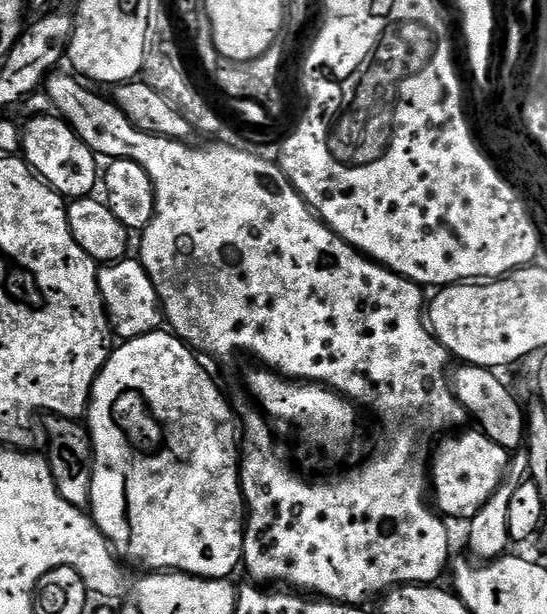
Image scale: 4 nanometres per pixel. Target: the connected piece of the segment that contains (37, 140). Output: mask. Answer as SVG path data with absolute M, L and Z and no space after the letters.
M58 114L32 116L22 125L22 159L26 160L32 172L44 180L53 191L68 201L90 197L101 180L101 164L95 151L72 130L70 124Z

